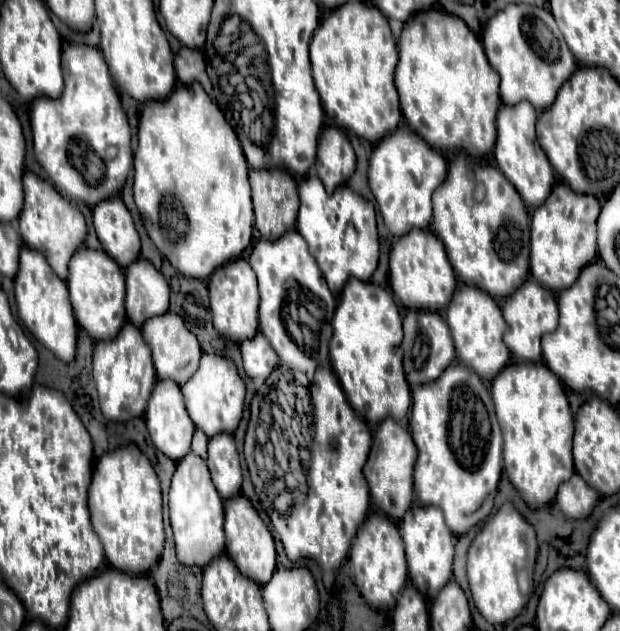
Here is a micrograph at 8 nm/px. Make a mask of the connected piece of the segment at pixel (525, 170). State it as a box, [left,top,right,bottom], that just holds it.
[494,102,554,208]

